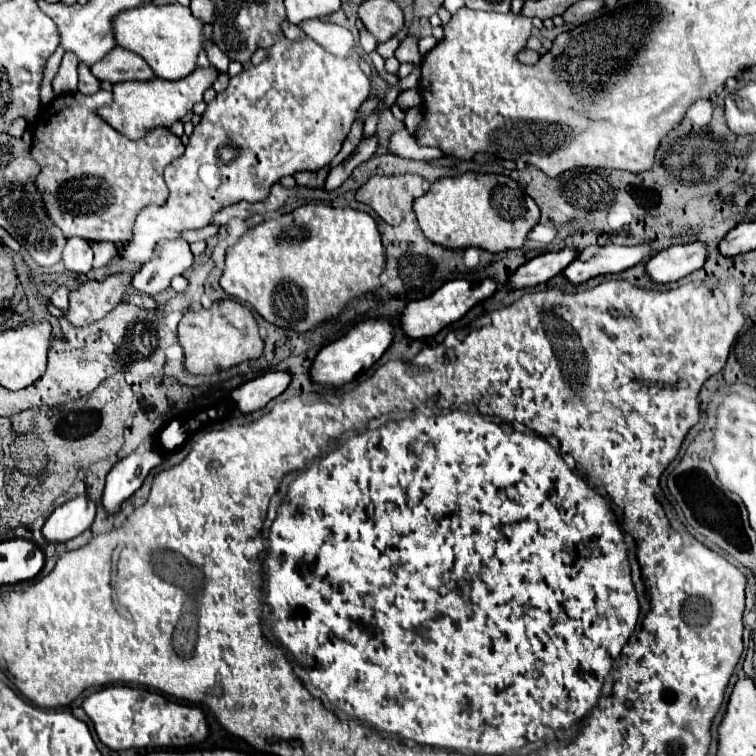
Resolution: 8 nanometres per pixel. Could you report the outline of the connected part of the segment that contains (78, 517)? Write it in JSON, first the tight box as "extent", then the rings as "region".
{"extent":[44,495,96,543],"region":[[[78,495],[56,507],[44,523],[44,537],[52,543],[68,541],[92,525],[96,517],[96,501],[88,495]]]}

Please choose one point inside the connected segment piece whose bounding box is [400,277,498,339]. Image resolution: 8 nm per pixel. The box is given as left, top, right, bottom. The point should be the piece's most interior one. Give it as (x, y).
(424, 318)

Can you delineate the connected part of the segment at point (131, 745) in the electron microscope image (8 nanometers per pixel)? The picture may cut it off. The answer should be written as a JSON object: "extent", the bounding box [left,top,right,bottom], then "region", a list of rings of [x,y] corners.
{"extent":[82,685,208,751],"region":[[[122,685],[104,687],[100,691],[90,693],[84,699],[82,709],[92,719],[98,739],[114,751],[144,749],[144,747],[178,749],[186,745],[196,745],[208,737],[208,725],[202,709],[170,701],[160,693],[152,693],[146,689],[134,689]]]}

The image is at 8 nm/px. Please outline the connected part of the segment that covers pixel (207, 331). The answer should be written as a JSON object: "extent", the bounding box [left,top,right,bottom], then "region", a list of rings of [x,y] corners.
{"extent":[178,299,264,375],"region":[[[234,299],[216,301],[210,309],[186,311],[178,323],[178,343],[184,347],[184,367],[194,375],[210,375],[242,361],[258,359],[264,349],[252,311]]]}

